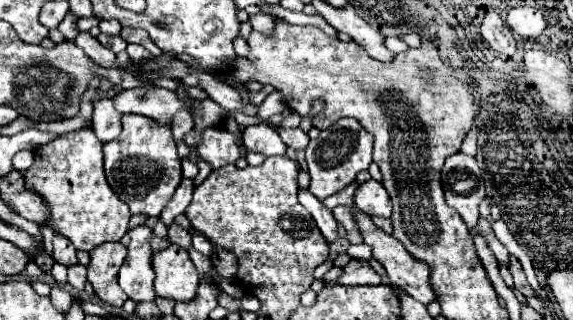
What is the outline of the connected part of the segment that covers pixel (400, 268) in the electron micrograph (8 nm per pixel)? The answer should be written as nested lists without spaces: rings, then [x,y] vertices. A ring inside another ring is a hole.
[[[357,210],[355,214],[357,222],[359,222],[359,228],[361,228],[361,234],[365,238],[365,244],[369,244],[373,248],[373,256],[383,264],[385,272],[387,272],[387,278],[393,286],[405,290],[409,296],[413,296],[415,300],[423,302],[423,304],[431,304],[435,302],[435,292],[433,292],[433,286],[429,282],[429,266],[425,262],[419,262],[417,258],[411,258],[411,254],[403,248],[403,244],[399,240],[395,240],[391,234],[385,234],[381,228],[377,228],[371,218],[363,212]]]

